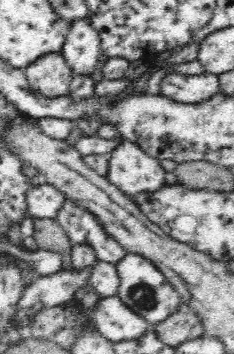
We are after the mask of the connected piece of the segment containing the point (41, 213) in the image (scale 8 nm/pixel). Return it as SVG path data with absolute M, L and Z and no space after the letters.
M49 184L30 187L26 192L28 214L36 219L56 219L65 204L65 196Z

